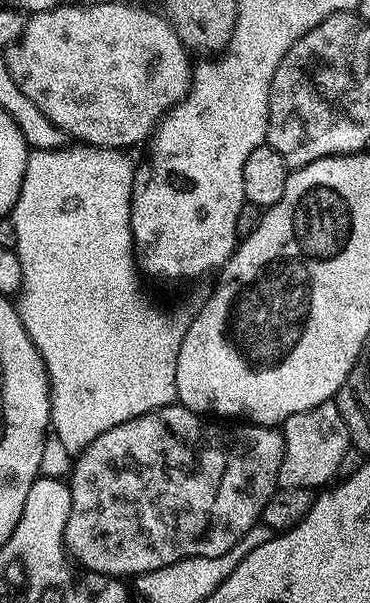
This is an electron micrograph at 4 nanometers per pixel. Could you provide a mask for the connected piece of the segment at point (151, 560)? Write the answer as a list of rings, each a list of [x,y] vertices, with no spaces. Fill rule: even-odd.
[[[180,404],[164,406],[103,432],[103,436],[93,440],[87,449],[76,455],[75,461],[72,463],[72,471],[67,478],[71,492],[71,506],[65,515],[65,549],[71,555],[74,563],[82,562],[85,565],[82,567],[86,571],[107,574],[110,578],[125,580],[128,579],[128,574],[140,576],[152,570],[175,564],[184,558],[223,556],[223,552],[227,552],[227,548],[233,547],[252,526],[258,525],[267,500],[271,500],[271,496],[279,488],[277,477],[285,451],[284,433],[272,426],[256,424],[242,425],[242,430],[224,430],[221,426],[208,426],[205,422],[208,421],[202,415],[188,410],[186,406]]]

